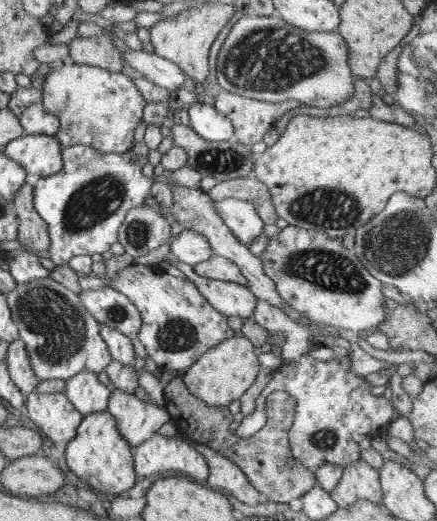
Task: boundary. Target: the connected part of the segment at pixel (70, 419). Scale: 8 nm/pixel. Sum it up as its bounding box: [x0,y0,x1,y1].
[25,391,84,447]

